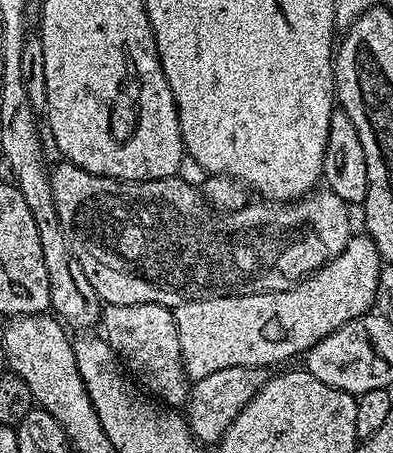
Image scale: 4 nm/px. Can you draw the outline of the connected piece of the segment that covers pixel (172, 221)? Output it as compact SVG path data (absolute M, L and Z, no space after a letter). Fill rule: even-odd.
M69 162L53 165L50 186L56 204L56 214L60 218L60 226L64 230L64 238L68 238L68 246L72 246L72 254L76 254L76 262L84 269L88 282L92 282L92 290L96 290L103 305L108 304L163 304L168 309L176 309L193 300L208 298L228 298L229 296L251 296L265 292L283 292L293 288L295 284L305 280L310 273L323 268L336 254L348 246L352 229L350 229L351 209L336 194L329 190L315 190L299 199L289 202L251 202L240 210L223 214L207 204L197 187L182 181L177 174L164 180L113 180L110 176L97 176L85 172L80 166Z

